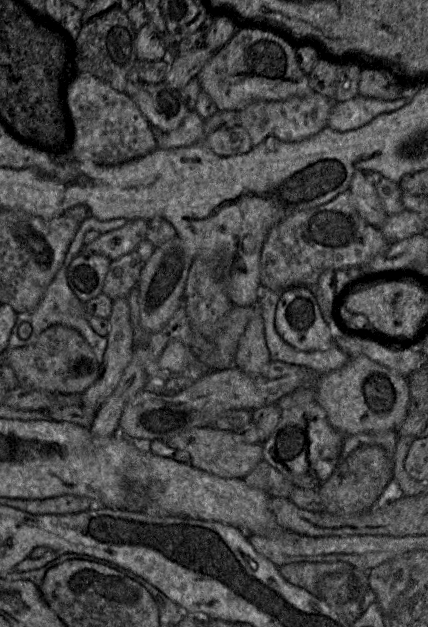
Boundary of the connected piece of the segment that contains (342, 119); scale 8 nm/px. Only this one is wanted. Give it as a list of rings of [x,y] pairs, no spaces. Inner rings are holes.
[[[402,97],[393,101],[383,101],[374,98],[355,98],[336,103],[328,118],[327,127],[346,132],[362,126],[378,115],[398,110],[411,101],[412,97]]]

